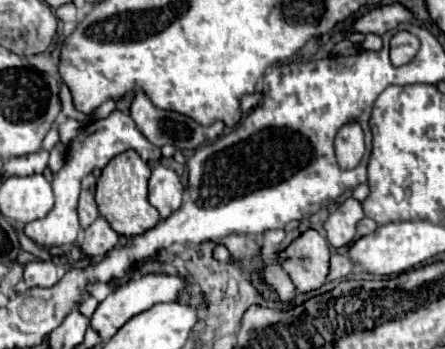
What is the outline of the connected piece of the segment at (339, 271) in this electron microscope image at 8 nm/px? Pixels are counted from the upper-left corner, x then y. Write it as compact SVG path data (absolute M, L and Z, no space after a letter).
M334 252L330 256L330 270L328 270L328 280L340 280L340 278L346 278L350 276L350 272L356 270L356 264L346 258L344 254L338 254Z

